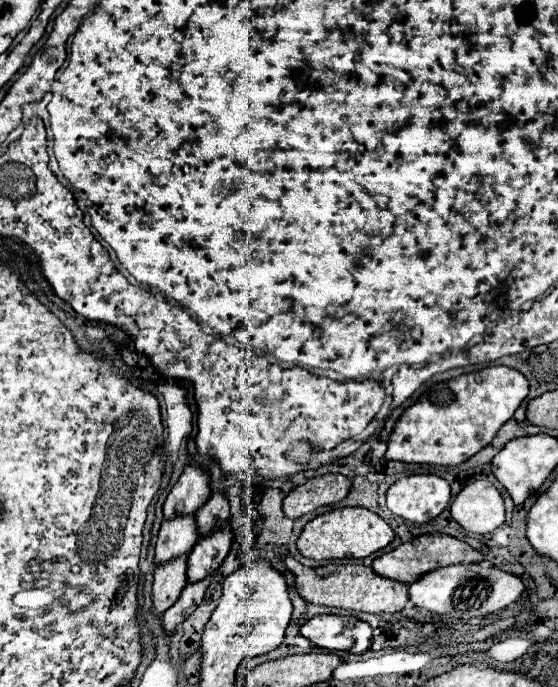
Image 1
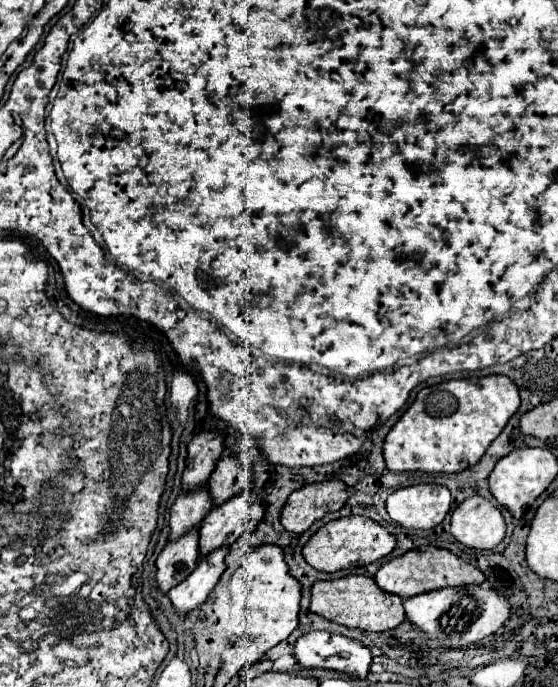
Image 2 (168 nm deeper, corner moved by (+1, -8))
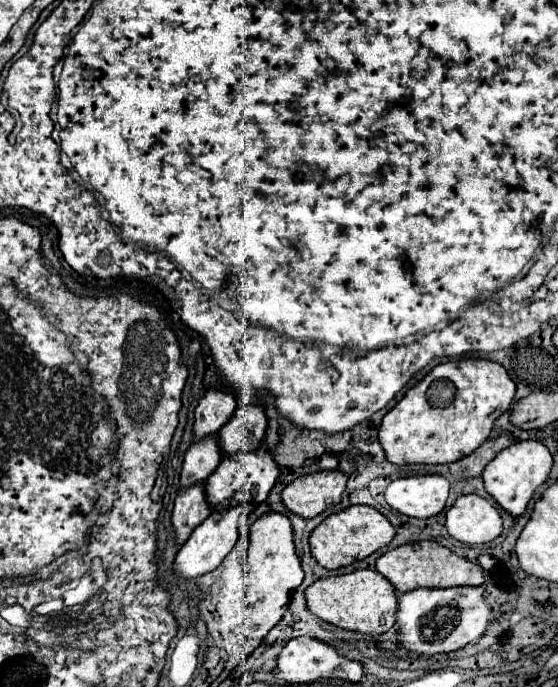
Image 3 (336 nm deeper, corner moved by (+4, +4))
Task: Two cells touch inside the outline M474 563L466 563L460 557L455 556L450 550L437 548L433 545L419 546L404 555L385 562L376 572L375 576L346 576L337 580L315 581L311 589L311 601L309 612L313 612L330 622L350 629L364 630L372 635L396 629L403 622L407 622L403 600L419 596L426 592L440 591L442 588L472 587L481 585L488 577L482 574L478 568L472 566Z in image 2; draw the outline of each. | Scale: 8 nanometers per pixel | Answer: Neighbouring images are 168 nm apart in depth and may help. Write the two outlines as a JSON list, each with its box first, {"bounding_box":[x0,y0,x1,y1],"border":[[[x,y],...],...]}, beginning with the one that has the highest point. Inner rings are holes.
[{"bounding_box":[373,545,488,601],"border":[[[425,545],[385,562],[373,577],[382,590],[399,596],[403,601],[426,592],[440,591],[442,588],[481,585],[488,576],[482,574],[478,568],[474,568],[473,564],[472,562],[466,563],[460,557],[452,554],[450,550]]]},{"bounding_box":[309,575,407,635],"border":[[[363,575],[315,581],[311,589],[309,612],[338,625],[364,630],[372,635],[396,629],[403,622],[407,622],[402,599],[382,590],[374,581],[374,577]]]}]

